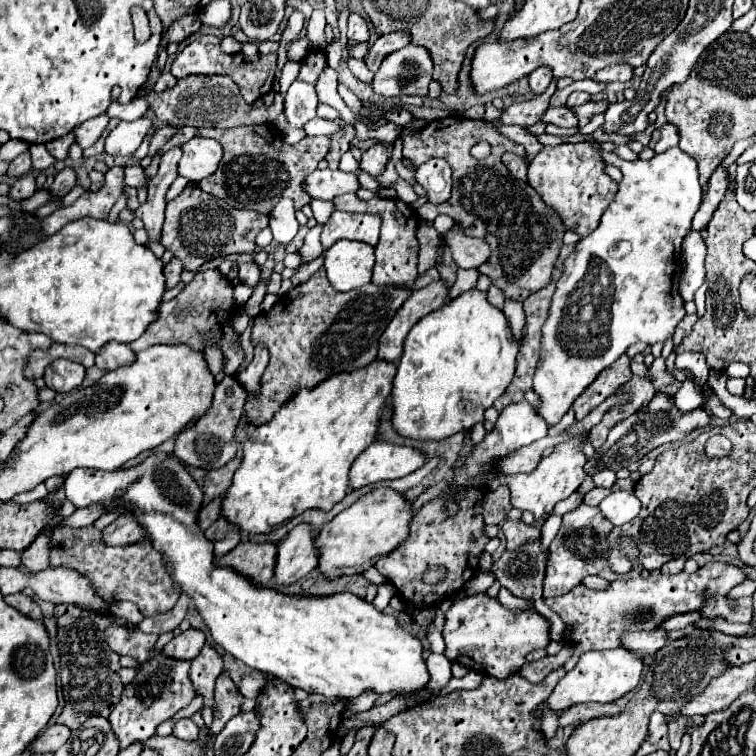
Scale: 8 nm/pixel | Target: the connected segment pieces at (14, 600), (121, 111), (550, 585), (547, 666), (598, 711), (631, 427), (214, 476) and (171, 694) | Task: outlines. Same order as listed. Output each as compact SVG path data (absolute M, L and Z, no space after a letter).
M11 594L11 596L5 596L5 602L9 606L13 606L15 610L19 610L21 614L25 614L27 618L35 620L35 622L43 622L43 614L41 614L41 608L25 594Z
M133 98L129 104L117 104L113 102L109 108L107 108L107 116L109 118L117 118L117 120L137 120L145 114L147 110L147 102L143 98Z
M581 504L575 510L567 512L563 516L561 528L555 536L555 540L551 542L549 548L549 558L547 558L547 570L545 570L545 580L543 580L543 596L551 598L551 596L561 596L567 594L569 590L573 590L577 584L581 584L581 580L587 574L597 574L603 576L607 580L613 580L615 574L607 568L607 562L603 558L601 552L593 552L593 548L597 544L603 542L603 538L613 530L613 524L601 514L599 508Z
M565 642L563 650L561 650L559 654L547 656L547 658L537 660L537 662L527 662L527 664L519 670L519 676L525 678L525 680L529 680L529 682L533 682L533 684L539 684L549 672L553 672L553 670L557 670L559 666L563 666L563 664L571 658L573 650L575 650L575 646L573 646L571 642L569 642L569 644Z
M589 702L583 706L573 706L571 710L565 710L563 714L559 714L559 724L569 726L569 724L587 722L587 720L597 718L597 716L611 716L611 714L621 714L621 712L621 709L614 703Z
M655 394L655 398L647 404L647 408L633 412L629 418L617 422L611 428L607 442L599 450L595 450L595 456L591 460L587 460L587 472L591 476L593 472L603 470L603 468L609 468L615 472L619 468L631 468L653 448L667 444L667 442L681 442L697 428L709 428L711 418L713 416L707 410L691 410L691 414L679 414L679 410L671 406L669 394Z
M233 458L227 466L217 468L217 470L211 470L211 472L205 476L205 484L203 484L205 504L209 504L213 498L223 496L223 494L229 490L231 480L233 480L233 474L235 474L235 470L239 468L239 464L241 464L241 458Z
M107 628L105 640L117 654L127 654L139 662L135 668L135 680L125 684L119 704L109 714L109 722L119 738L121 748L127 748L133 742L151 738L161 722L169 720L175 712L195 700L197 692L189 678L191 662L177 662L177 658L167 658L161 650L155 650L157 634L145 634L139 628Z

